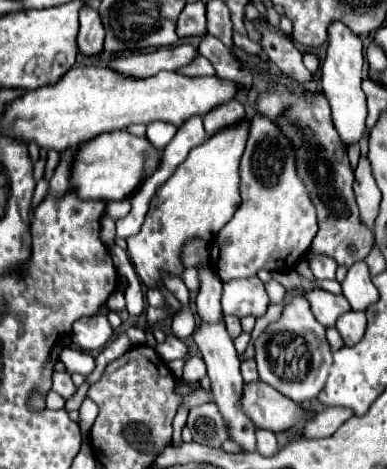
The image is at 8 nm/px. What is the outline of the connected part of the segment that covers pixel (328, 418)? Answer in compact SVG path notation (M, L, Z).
M323 407L313 421L305 423L305 437L307 439L319 439L333 435L349 417L353 417L353 411L347 407Z

